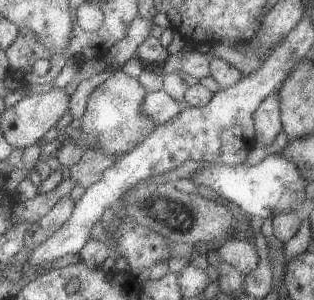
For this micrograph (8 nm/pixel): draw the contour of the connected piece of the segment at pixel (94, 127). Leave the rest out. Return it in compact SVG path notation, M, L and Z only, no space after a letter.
M123 69L112 73L104 84L98 86L90 96L80 128L82 133L94 141L90 149L104 150L108 156L124 156L142 144L158 128L158 122L154 122L154 118L148 118L148 114L142 112L146 94L148 90L142 86L142 82L128 76Z

